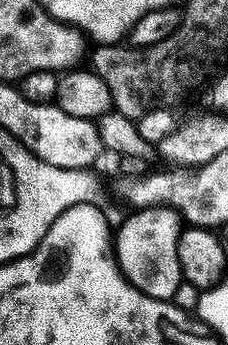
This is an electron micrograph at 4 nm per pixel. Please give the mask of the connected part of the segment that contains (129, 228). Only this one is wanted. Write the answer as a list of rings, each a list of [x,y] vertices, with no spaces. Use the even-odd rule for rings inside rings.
[[[138,208],[128,214],[130,216],[118,228],[117,225],[115,228],[113,252],[117,265],[121,268],[121,272],[129,284],[138,288],[143,294],[156,300],[172,301],[173,295],[183,288],[181,267],[179,266],[179,238],[183,227],[181,217],[173,208]]]

